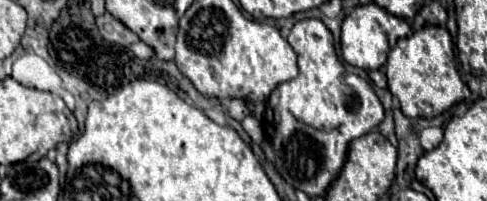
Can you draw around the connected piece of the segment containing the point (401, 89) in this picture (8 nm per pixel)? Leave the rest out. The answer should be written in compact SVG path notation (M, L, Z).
M429 26L399 40L399 44L389 52L385 74L389 92L399 98L401 112L407 118L435 118L453 104L469 98L469 88L455 66L453 42L447 28Z

